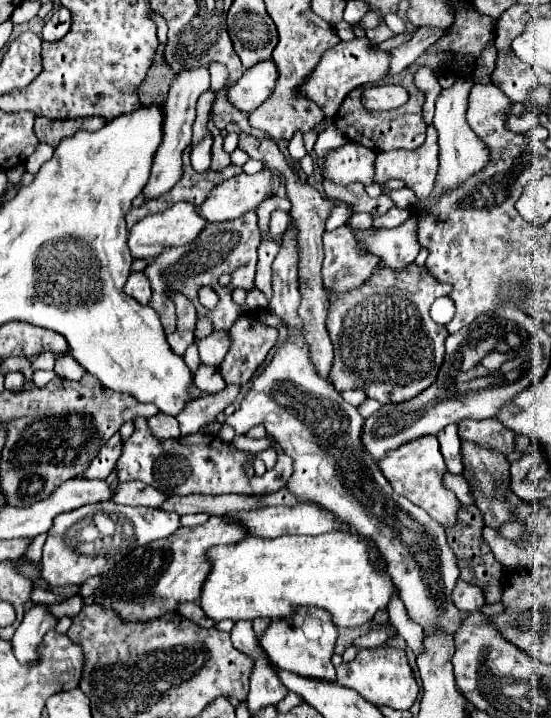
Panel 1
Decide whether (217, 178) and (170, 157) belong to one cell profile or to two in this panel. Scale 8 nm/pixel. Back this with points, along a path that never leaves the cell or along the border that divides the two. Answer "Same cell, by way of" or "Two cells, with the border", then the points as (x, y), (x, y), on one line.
Two cells, with the border (160, 197), (171, 191), (172, 187), (175, 187), (176, 183), (182, 178), (183, 152), (191, 146)

